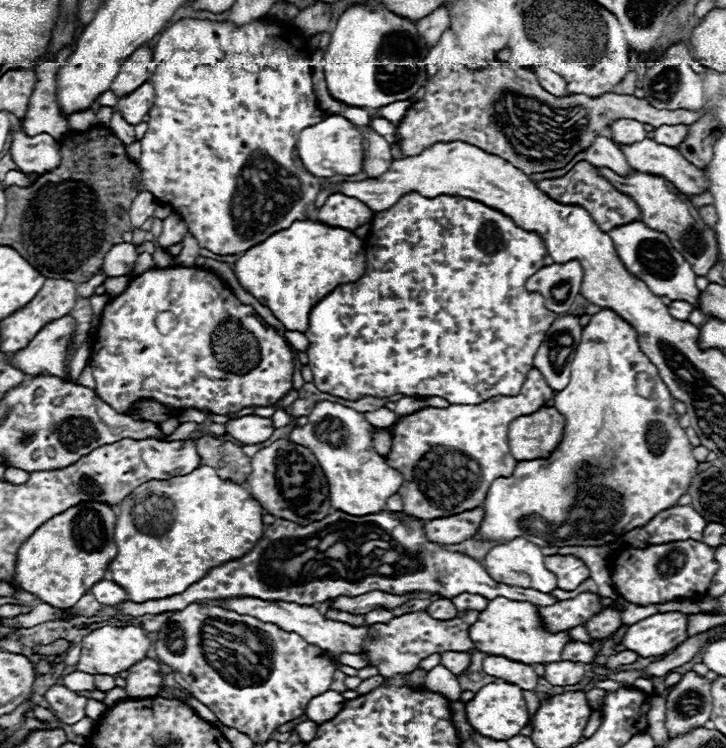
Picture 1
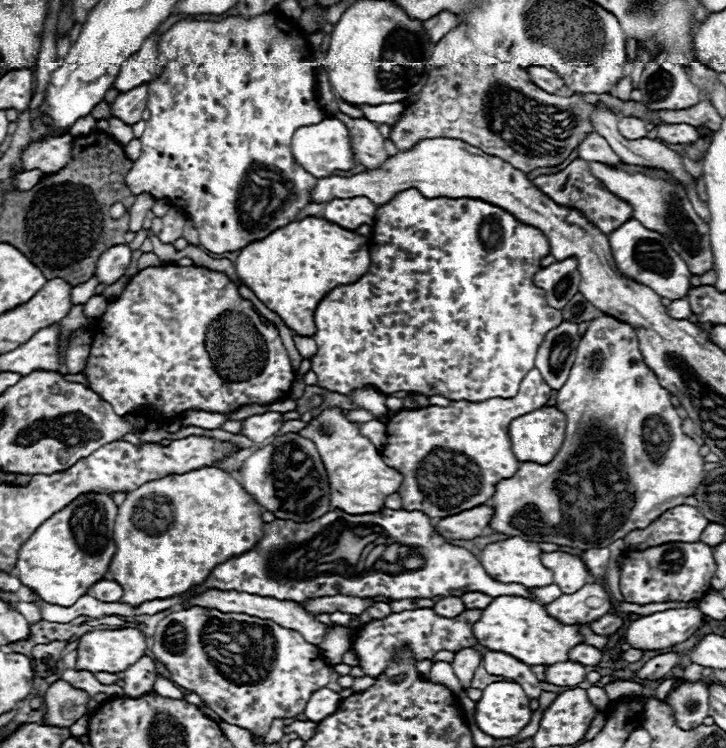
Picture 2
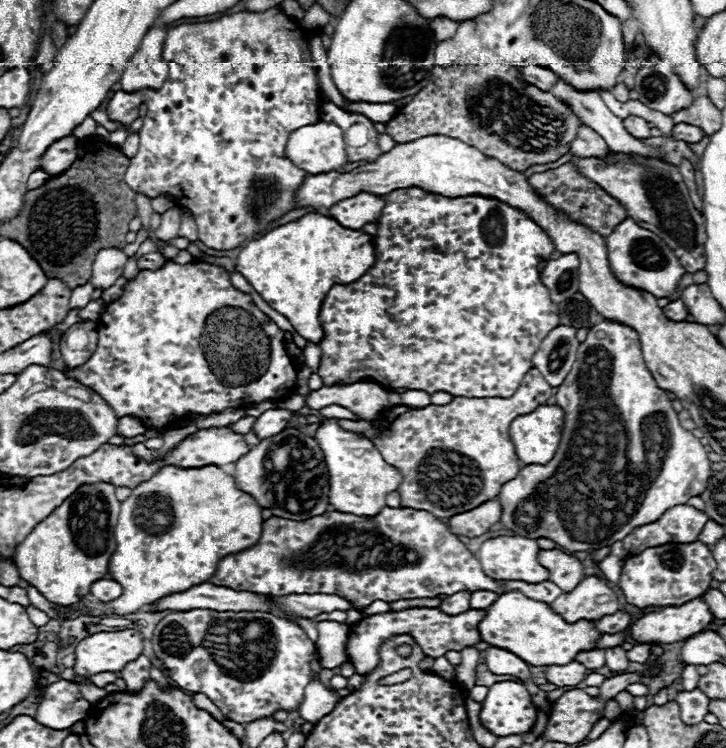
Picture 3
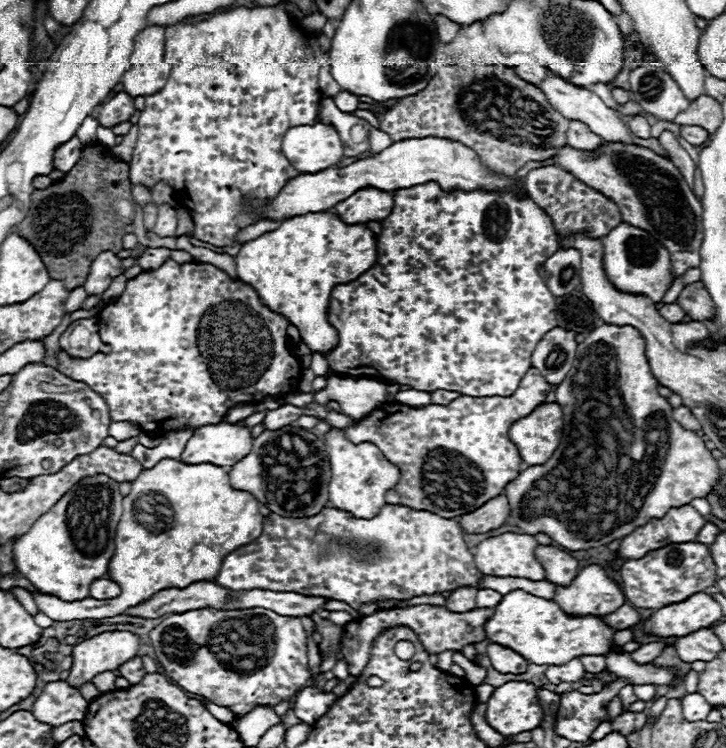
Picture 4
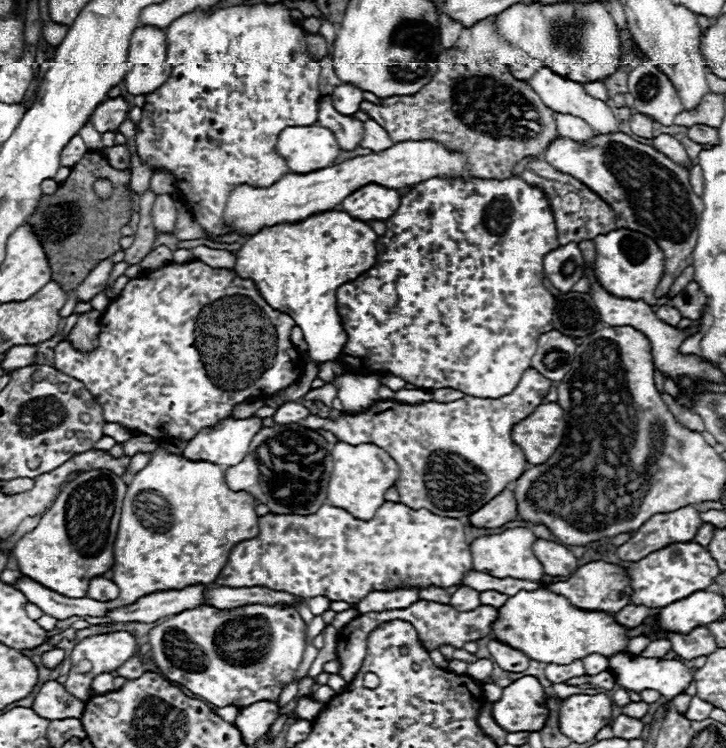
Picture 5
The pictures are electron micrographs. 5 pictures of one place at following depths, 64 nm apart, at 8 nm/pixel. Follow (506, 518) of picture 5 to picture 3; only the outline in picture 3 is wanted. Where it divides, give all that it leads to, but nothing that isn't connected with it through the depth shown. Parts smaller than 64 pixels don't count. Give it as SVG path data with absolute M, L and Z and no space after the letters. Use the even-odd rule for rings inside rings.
M494 498L474 508L474 512L462 512L462 516L448 518L448 524L450 528L454 528L454 532L458 532L458 536L474 538L496 526L500 522L500 516L502 516L502 504L498 498Z

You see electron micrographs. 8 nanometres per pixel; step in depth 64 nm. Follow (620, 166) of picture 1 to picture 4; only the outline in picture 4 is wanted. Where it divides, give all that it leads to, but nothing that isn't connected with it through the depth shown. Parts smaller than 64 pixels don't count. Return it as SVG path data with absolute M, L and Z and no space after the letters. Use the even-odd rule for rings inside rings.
M570 120L570 128L566 132L566 138L572 148L582 148L582 150L594 150L594 148L598 148L598 144L602 144L602 138L598 134L594 134L580 120Z

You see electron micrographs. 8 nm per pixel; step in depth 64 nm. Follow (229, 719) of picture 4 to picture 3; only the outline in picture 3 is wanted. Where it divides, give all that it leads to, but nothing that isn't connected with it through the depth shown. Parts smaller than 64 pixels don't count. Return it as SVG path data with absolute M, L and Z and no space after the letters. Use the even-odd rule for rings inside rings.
M196 693L193 695L192 700L198 708L206 710L218 721L223 722L224 719L225 721L228 720L206 695Z

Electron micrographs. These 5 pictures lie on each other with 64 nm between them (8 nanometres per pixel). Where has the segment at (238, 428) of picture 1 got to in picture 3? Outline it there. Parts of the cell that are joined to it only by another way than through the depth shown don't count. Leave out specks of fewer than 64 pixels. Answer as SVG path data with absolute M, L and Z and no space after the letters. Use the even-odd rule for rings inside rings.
M276 408L276 410L266 410L254 424L254 432L258 434L258 438L266 438L266 436L274 436L274 432L280 432L282 428L288 426L290 418L296 416L296 412L292 410L282 410L282 408Z

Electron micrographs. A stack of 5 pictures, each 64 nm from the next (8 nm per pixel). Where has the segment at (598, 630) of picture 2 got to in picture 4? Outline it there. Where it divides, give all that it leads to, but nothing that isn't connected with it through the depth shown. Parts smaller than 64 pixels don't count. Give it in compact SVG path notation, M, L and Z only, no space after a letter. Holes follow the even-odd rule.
M624 604L622 608L618 608L616 612L608 614L606 616L606 624L610 624L612 628L618 628L618 630L626 630L626 628L632 628L640 622L640 612L636 612L632 606Z

